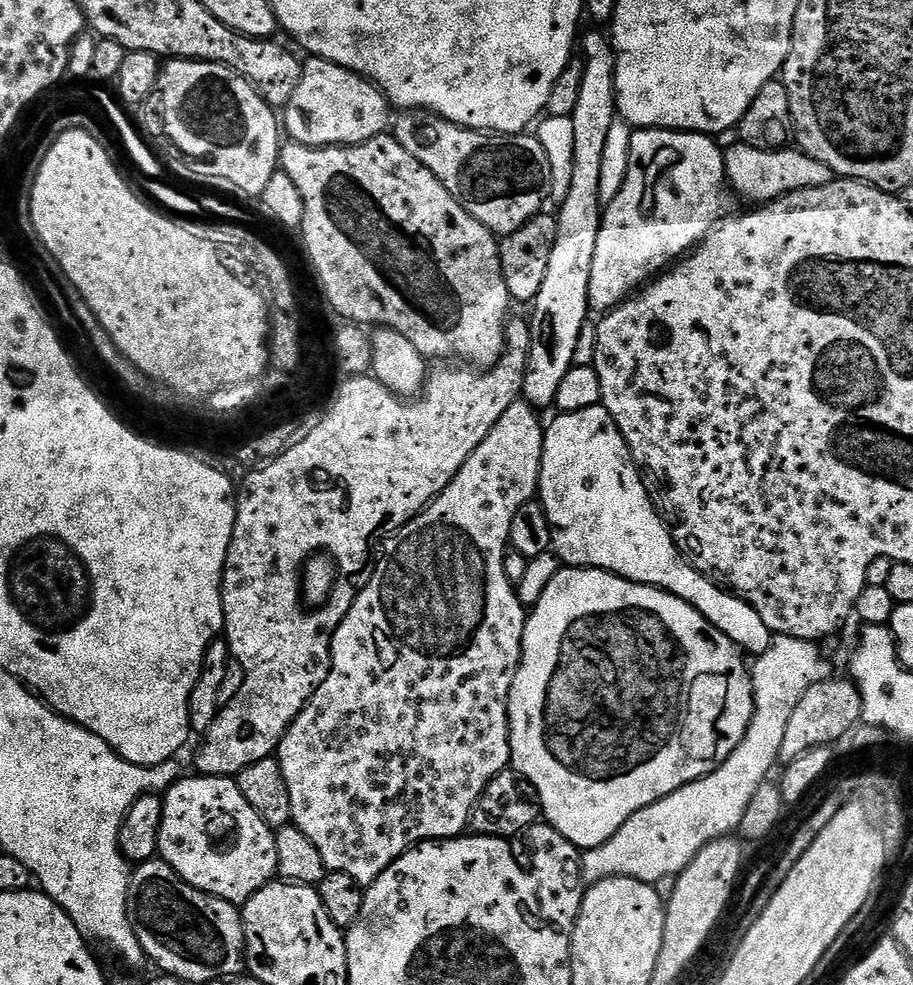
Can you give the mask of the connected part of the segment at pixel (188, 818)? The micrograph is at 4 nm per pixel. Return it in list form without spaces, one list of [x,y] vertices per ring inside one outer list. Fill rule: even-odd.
[[[185,775],[163,793],[164,809],[160,827],[159,859],[164,860],[190,886],[237,906],[277,875],[276,837],[273,829],[258,818],[254,806],[242,798],[235,779],[227,776]]]

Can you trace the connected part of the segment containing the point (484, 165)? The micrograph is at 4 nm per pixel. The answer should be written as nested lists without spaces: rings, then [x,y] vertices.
[[[404,110],[399,115],[394,120],[398,143],[406,146],[455,200],[492,233],[508,236],[545,211],[544,199],[549,199],[552,182],[550,162],[535,135],[477,132],[423,110]]]

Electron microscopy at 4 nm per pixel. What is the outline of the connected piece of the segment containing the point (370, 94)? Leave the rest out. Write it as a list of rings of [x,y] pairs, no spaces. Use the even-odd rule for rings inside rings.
[[[308,58],[302,64],[302,78],[298,82],[298,90],[294,90],[294,98],[282,109],[282,128],[289,141],[305,144],[311,148],[338,148],[353,144],[365,144],[370,138],[385,135],[390,128],[390,105],[388,97],[377,85],[366,77],[340,64],[319,58]]]

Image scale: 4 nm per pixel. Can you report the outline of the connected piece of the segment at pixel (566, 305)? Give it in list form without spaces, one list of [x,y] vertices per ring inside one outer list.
[[[600,32],[583,33],[579,51],[584,61],[582,91],[578,94],[578,106],[574,106],[574,154],[572,177],[566,198],[559,201],[560,212],[555,213],[558,238],[554,242],[554,254],[546,265],[546,279],[538,290],[538,298],[530,305],[532,341],[526,366],[523,399],[537,410],[551,409],[556,403],[558,386],[562,378],[574,367],[574,350],[578,350],[578,338],[590,320],[590,274],[594,270],[594,246],[598,246],[598,230],[602,215],[600,187],[604,184],[604,155],[608,152],[608,139],[612,136],[612,123],[618,120],[616,107],[616,52],[611,39]]]

